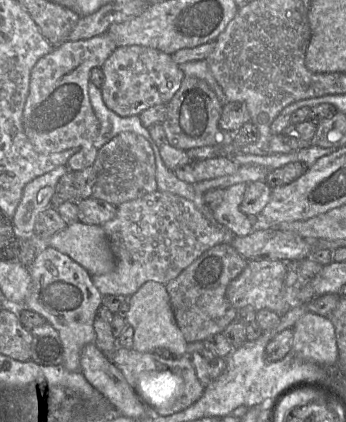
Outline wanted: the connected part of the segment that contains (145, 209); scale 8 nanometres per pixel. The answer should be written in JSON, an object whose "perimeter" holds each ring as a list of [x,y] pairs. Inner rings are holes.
{"perimeter":[[[156,190],[140,198],[124,202],[117,208],[115,218],[102,225],[116,258],[116,268],[107,274],[92,276],[94,285],[102,295],[131,297],[148,281],[166,285],[205,251],[221,243],[231,243],[231,239],[237,237],[227,229],[212,224],[192,201],[170,192]]]}

